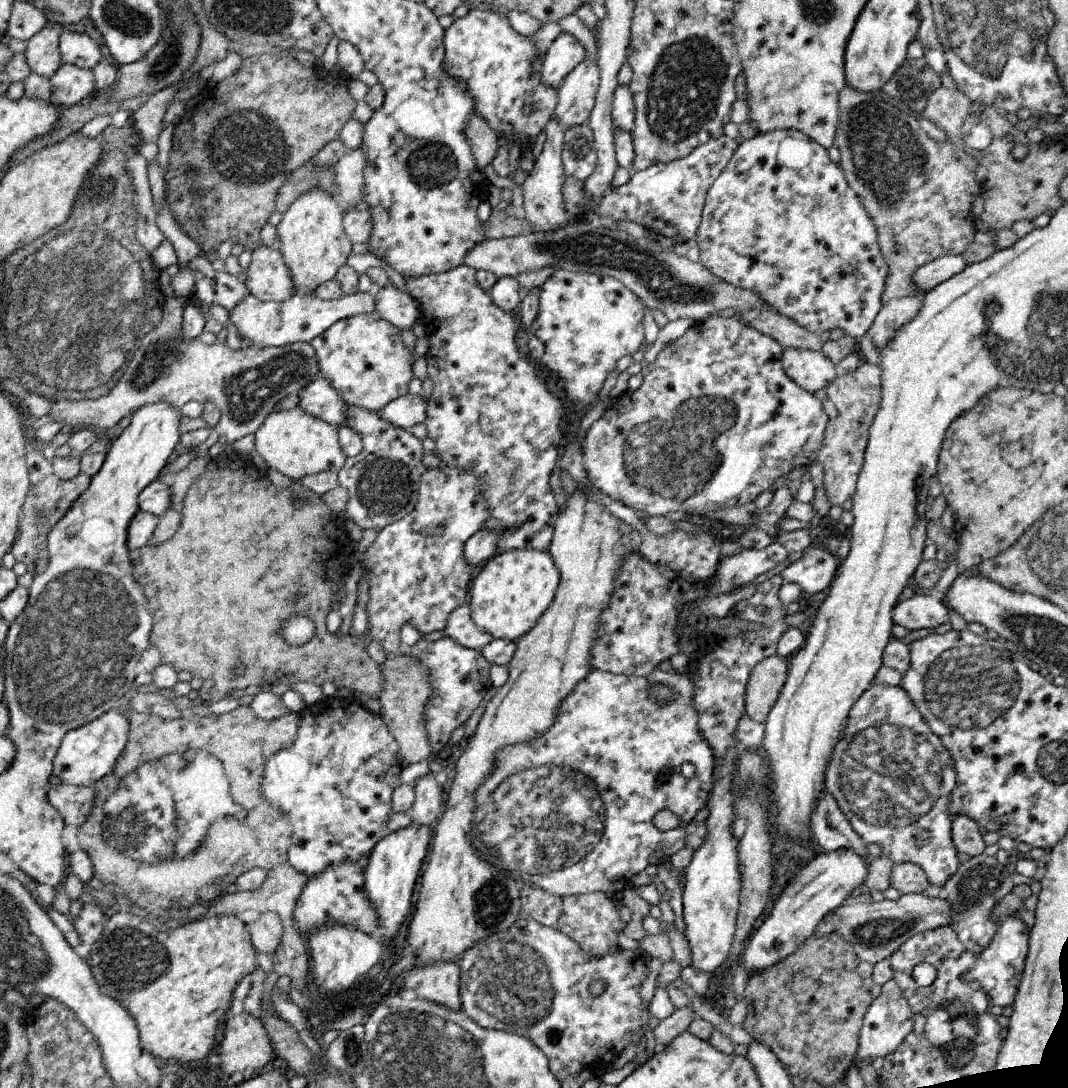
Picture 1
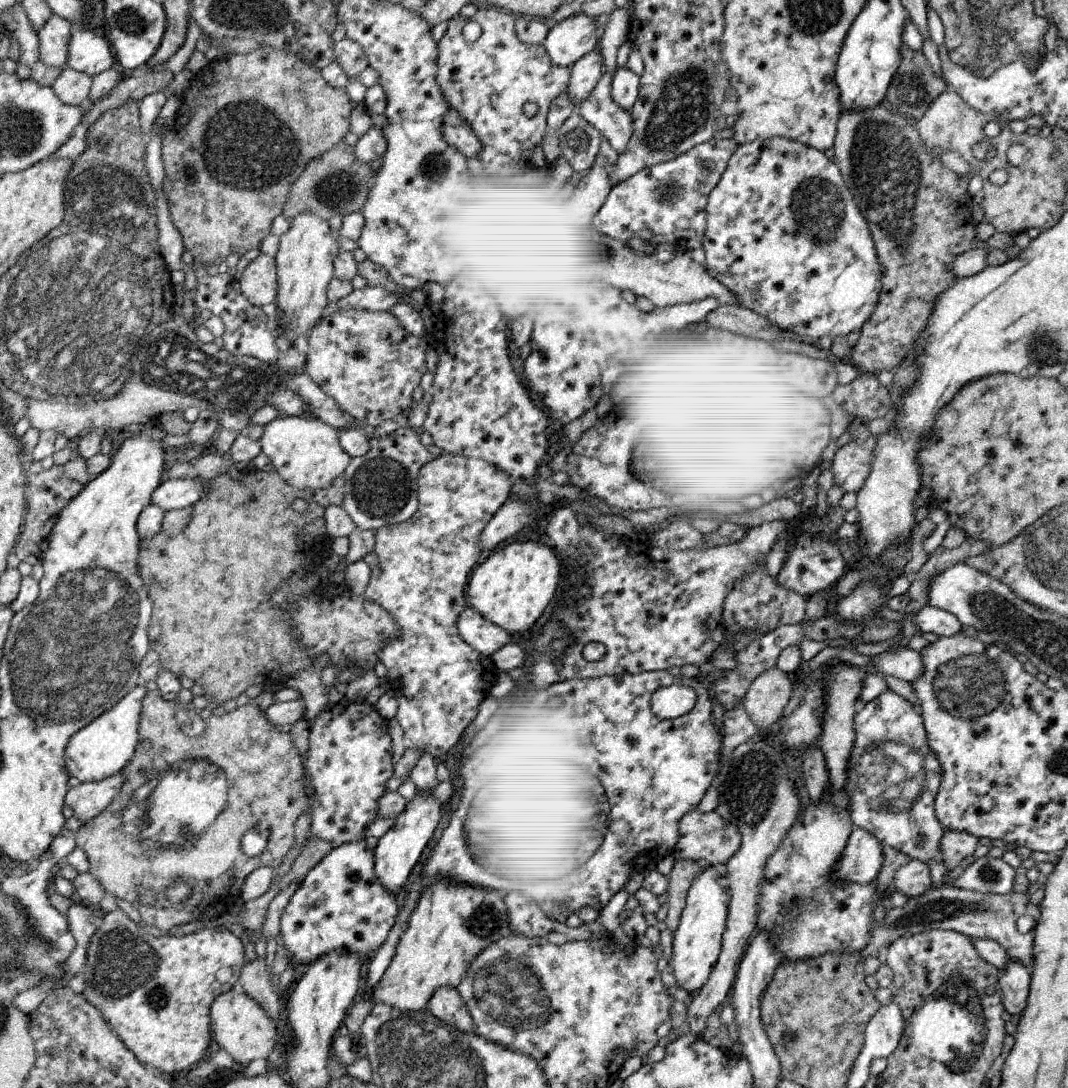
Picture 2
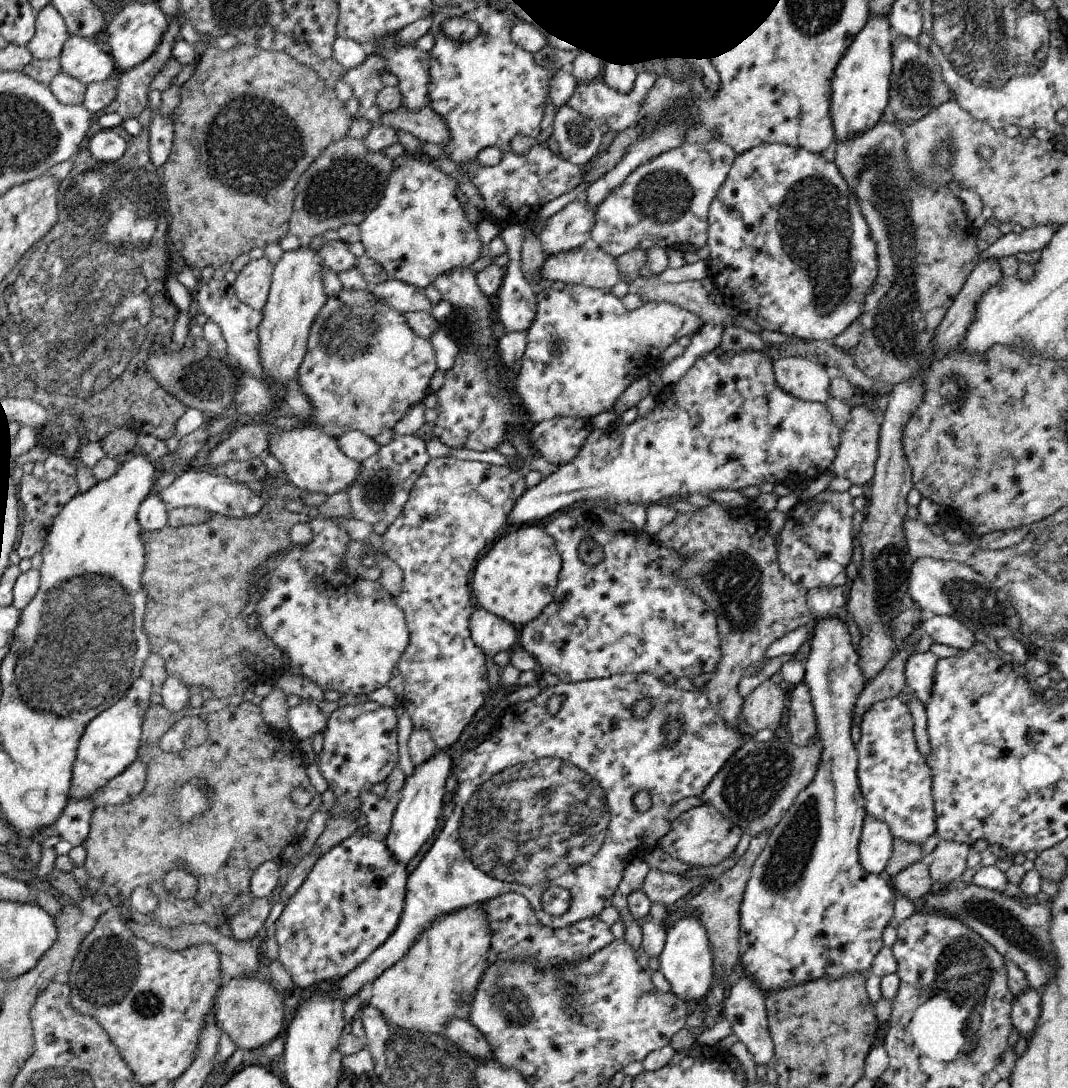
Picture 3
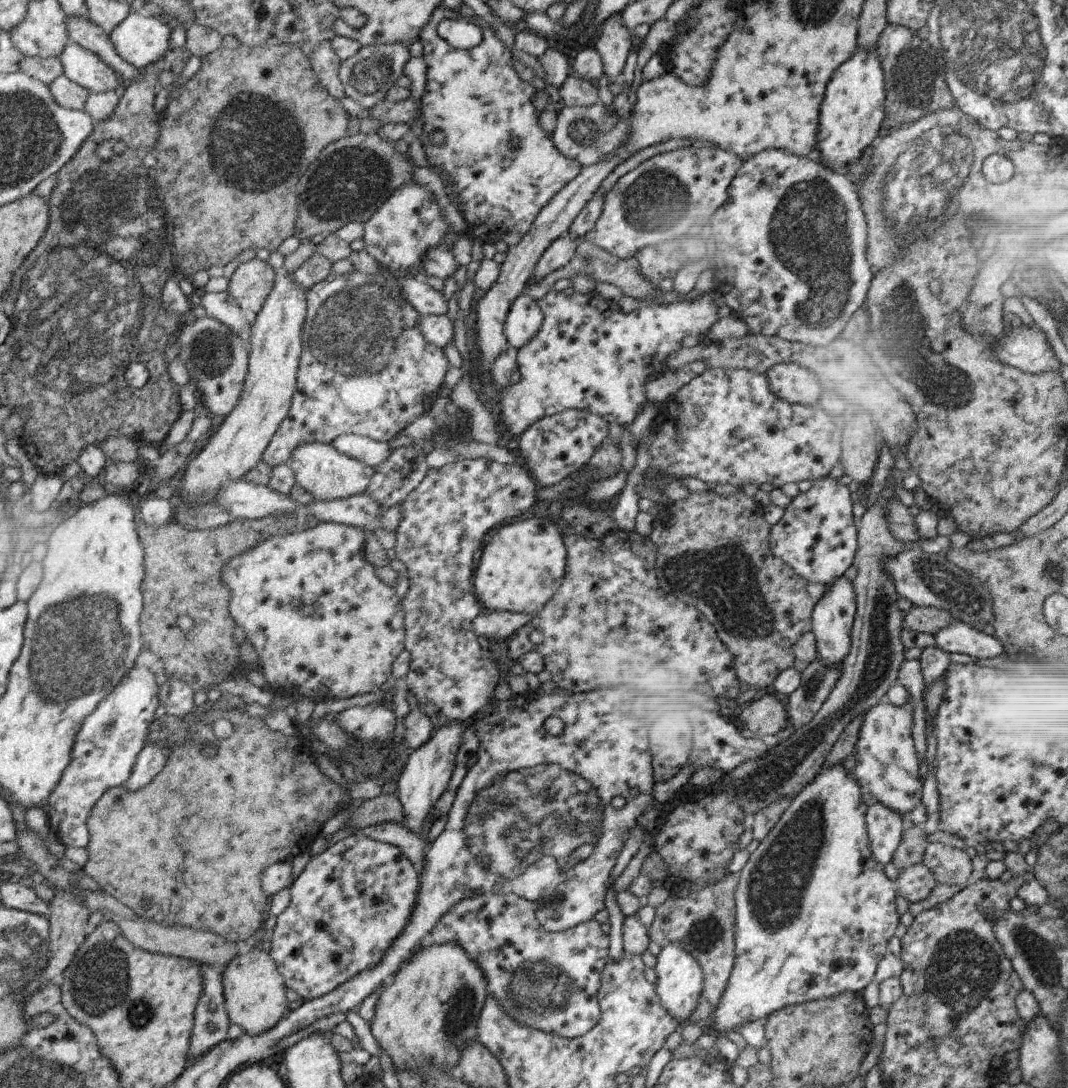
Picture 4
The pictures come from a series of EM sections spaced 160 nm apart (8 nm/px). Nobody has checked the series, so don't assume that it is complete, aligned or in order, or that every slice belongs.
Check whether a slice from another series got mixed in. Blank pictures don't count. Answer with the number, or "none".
none

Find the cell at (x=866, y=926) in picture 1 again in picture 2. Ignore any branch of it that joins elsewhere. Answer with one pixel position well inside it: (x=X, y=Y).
(x=983, y=916)

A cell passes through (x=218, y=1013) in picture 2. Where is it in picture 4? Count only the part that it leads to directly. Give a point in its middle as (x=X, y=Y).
(x=256, y=997)

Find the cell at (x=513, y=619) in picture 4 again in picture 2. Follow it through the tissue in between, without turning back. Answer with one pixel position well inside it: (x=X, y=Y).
(x=478, y=632)

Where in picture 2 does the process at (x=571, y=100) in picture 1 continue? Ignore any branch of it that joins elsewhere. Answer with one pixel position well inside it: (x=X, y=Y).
(x=586, y=73)

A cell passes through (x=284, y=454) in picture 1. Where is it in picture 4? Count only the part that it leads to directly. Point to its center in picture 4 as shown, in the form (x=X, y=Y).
(x=320, y=468)

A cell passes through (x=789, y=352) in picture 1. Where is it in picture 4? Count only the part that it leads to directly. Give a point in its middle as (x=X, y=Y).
(x=790, y=383)

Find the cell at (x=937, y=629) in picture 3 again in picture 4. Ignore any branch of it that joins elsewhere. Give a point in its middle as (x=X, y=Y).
(x=958, y=637)

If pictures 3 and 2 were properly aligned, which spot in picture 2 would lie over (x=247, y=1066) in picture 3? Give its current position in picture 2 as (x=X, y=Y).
(x=247, y=1066)

